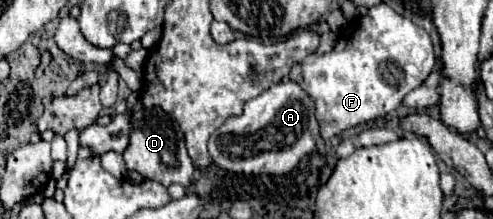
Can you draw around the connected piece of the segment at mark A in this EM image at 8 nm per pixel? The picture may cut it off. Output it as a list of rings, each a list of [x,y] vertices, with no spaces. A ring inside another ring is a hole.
[[[294,80],[278,82],[260,96],[246,102],[240,116],[228,118],[208,140],[214,164],[238,174],[282,176],[316,148],[318,140],[316,106],[312,98]]]

